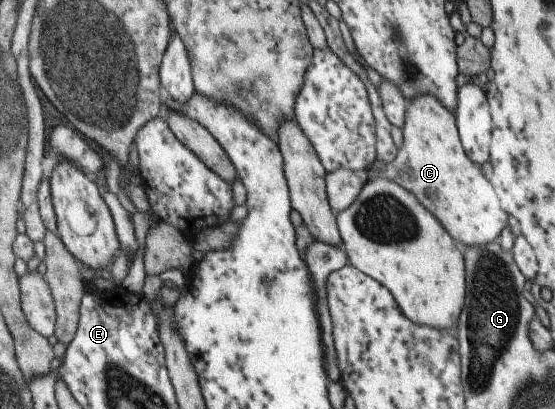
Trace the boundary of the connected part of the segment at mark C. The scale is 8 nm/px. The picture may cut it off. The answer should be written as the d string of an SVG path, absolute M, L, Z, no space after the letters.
M418 93L407 102L401 131L402 146L394 159L386 162L378 173L372 173L368 167L368 180L386 177L411 192L461 248L466 245L482 247L497 241L502 227L507 225L508 215L499 204L494 187L484 177L481 166L466 157L460 145L455 113L450 113L450 109L430 93Z

